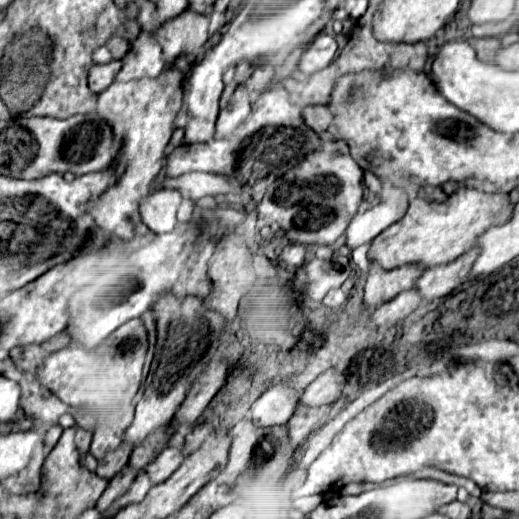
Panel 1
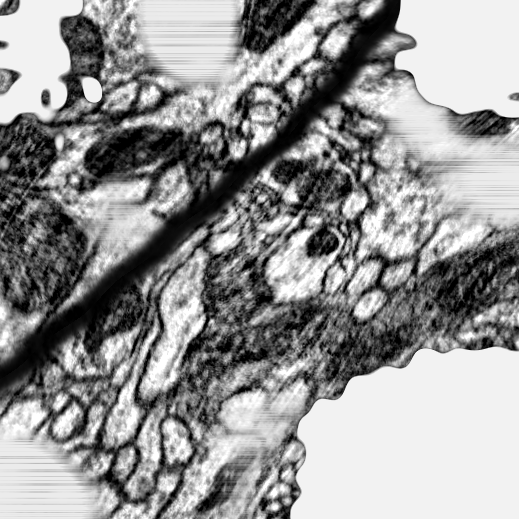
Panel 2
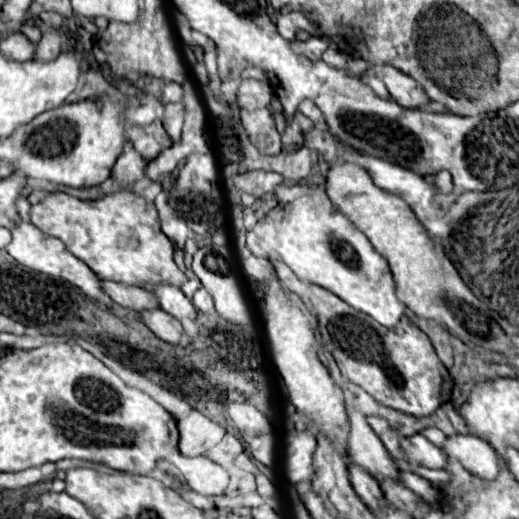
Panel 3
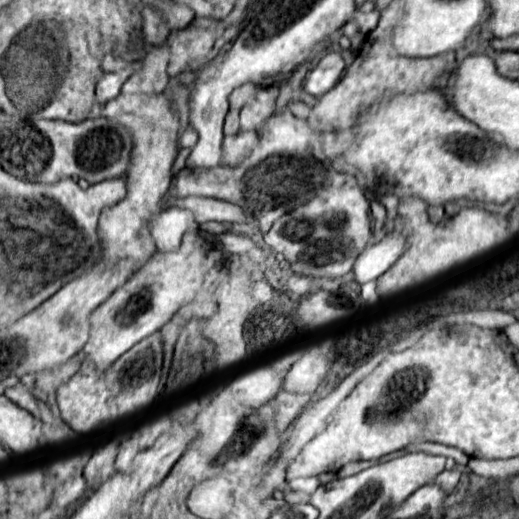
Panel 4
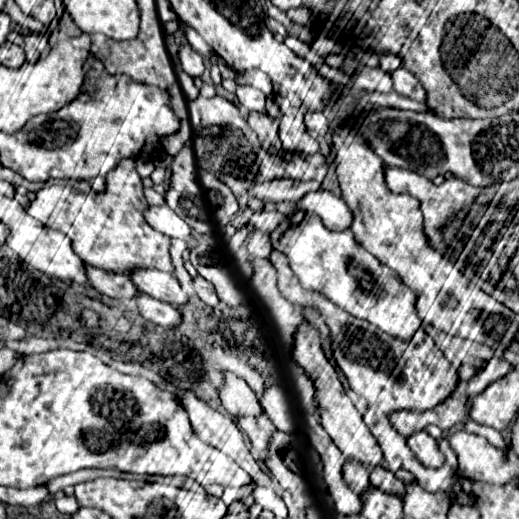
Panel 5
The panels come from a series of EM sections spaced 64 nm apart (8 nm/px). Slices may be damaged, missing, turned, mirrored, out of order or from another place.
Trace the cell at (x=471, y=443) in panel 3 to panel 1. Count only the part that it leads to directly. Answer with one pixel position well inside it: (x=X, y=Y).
(x=3, y=455)

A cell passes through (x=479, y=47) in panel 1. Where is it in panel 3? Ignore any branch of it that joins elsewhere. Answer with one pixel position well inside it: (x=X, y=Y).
(x=46, y=50)

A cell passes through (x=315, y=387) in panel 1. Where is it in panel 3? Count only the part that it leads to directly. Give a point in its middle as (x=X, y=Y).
(x=253, y=425)

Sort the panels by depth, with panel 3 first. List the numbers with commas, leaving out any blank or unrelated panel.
3, 2, 5, 4, 1

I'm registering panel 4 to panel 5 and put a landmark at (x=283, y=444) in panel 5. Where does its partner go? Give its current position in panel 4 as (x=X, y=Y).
(x=251, y=426)

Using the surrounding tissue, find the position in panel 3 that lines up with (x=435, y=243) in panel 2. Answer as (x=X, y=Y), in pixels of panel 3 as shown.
(x=69, y=261)

